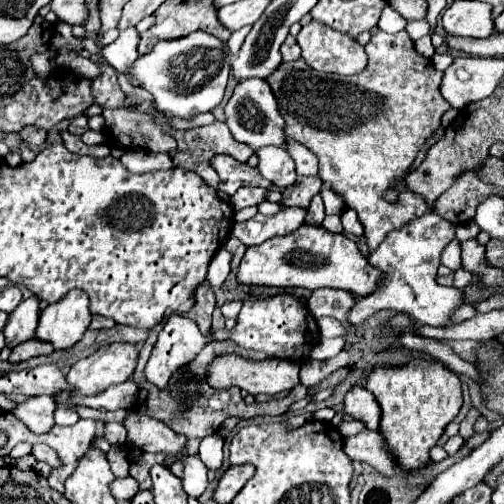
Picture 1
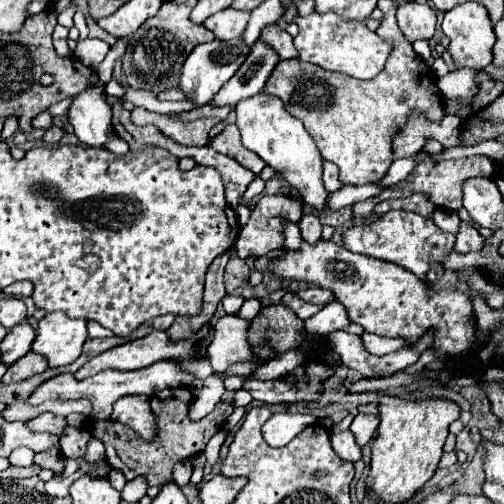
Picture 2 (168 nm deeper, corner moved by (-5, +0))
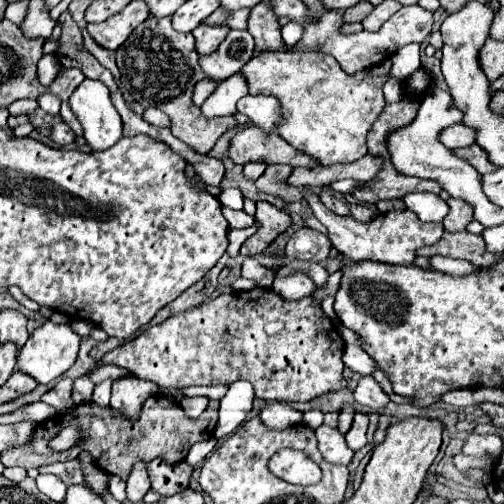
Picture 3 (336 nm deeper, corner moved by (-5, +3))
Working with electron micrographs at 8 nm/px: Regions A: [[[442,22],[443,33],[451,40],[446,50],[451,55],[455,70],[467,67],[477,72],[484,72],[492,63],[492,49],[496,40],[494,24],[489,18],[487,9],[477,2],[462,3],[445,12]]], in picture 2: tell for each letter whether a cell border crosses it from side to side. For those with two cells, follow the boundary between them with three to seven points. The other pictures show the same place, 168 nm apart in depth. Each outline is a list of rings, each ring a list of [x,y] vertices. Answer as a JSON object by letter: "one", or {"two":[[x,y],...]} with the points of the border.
{"A":"one"}

